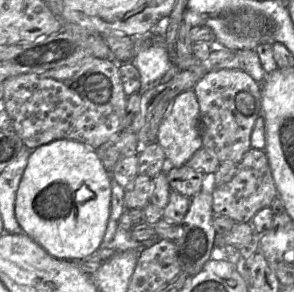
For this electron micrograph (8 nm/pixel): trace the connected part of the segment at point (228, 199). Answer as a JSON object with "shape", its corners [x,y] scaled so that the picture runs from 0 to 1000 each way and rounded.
{"shape":[[[850,507],[810,558],[806,586],[789,613],[718,658],[728,736],[786,747],[799,764],[854,764],[864,736],[891,712],[915,709],[942,668],[942,647],[898,514]]]}

